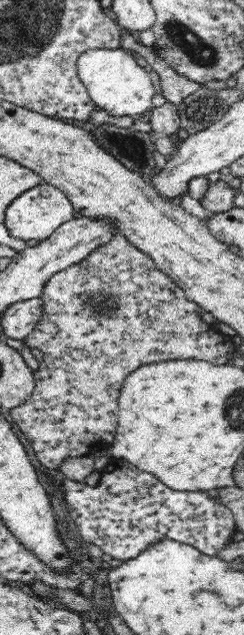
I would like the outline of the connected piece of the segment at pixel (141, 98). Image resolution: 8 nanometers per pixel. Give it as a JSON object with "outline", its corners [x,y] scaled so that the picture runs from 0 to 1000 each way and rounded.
{"outline":[[[500,74],[385,77],[332,85],[320,93],[320,117],[389,165],[447,175],[455,181],[529,181],[553,186],[627,172],[619,156],[643,148],[635,131],[611,113],[561,101],[549,85]]]}

